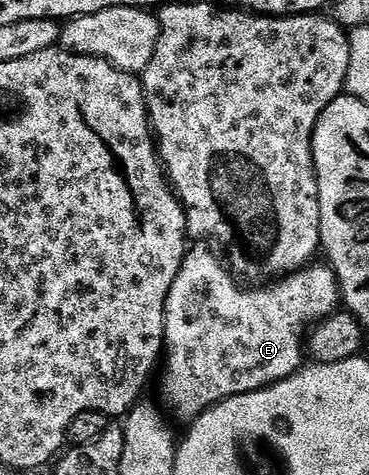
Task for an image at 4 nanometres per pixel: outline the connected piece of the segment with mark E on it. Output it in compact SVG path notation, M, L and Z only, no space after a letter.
M208 245L194 246L186 253L165 305L165 402L186 420L198 418L208 407L227 398L263 390L296 374L307 358L310 329L334 313L341 302L341 286L328 264L310 264L294 274L250 288L234 277L230 267L205 247Z

